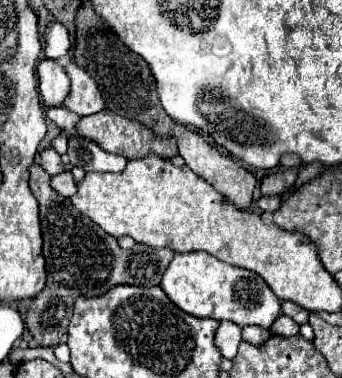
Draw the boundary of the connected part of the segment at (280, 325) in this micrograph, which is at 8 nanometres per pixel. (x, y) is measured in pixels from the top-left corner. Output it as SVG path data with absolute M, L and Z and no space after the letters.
M280 316L272 326L270 326L270 332L272 334L278 334L278 336L296 336L298 334L298 324L290 318L290 316Z

